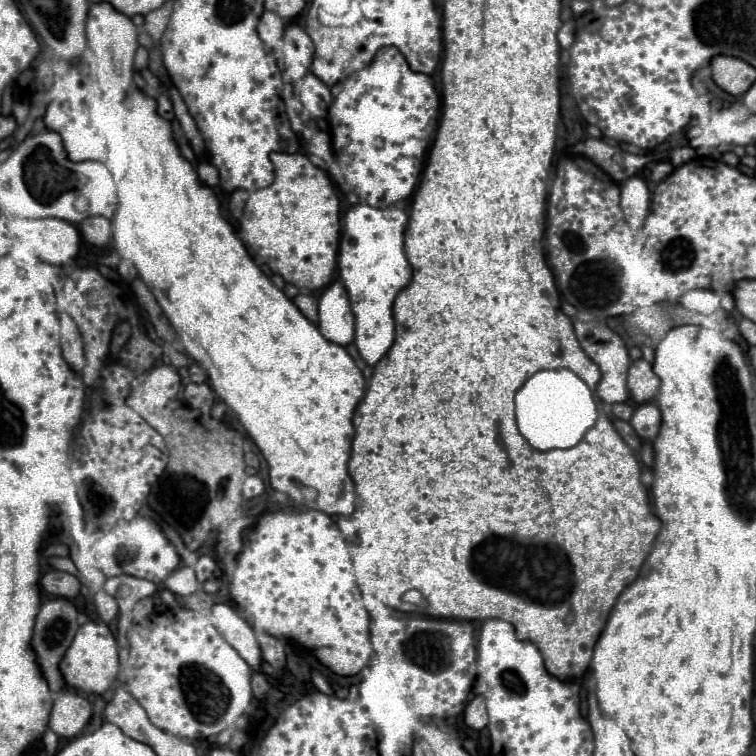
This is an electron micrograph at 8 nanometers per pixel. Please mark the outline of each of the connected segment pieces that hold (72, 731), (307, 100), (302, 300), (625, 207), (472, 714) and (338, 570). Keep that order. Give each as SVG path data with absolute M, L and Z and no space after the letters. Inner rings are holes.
M59 692L49 714L49 728L63 738L73 738L91 718L91 704L87 698L73 692Z
M309 72L303 78L301 84L301 104L305 106L305 110L313 116L313 118L327 118L329 106L333 102L331 90L327 84L323 84L313 72Z
M299 294L293 298L293 302L305 314L305 318L309 318L311 322L317 322L317 298L309 294Z
M637 176L621 182L619 188L621 188L621 210L625 214L625 220L633 230L637 230L641 228L649 212L649 200L651 200L649 188Z
M475 696L467 708L465 708L465 724L469 728L481 730L487 726L487 710L485 710L485 698L483 696Z
M301 508L301 510L273 510L273 512L265 512L261 514L255 524L245 530L245 542L243 542L243 550L241 554L237 556L237 568L233 572L233 576L227 580L227 590L229 590L229 596L231 600L237 604L237 608L247 616L247 618L255 618L263 624L265 630L269 630L269 634L273 636L287 636L291 638L293 642L297 642L299 646L303 648L309 648L313 652L313 656L323 664L327 666L333 674L337 676L355 676L359 674L371 660L373 656L373 646L371 646L371 638L369 638L369 612L365 610L363 606L363 600L361 600L361 590L357 588L355 580L353 580L353 574L351 574L351 556L349 556L349 548L347 548L347 542L345 538L341 536L341 532L337 530L337 526L333 524L331 516L327 516L325 512L319 512L319 510L307 510L307 508Z

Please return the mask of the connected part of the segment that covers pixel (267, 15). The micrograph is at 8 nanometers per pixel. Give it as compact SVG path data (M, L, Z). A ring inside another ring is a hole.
M265 10L263 16L259 18L259 26L257 26L257 32L261 36L261 40L267 44L267 46L275 46L281 36L283 36L283 30L285 30L285 20L279 18L277 14Z

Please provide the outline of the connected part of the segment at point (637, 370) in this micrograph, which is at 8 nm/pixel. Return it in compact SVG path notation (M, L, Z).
M639 358L639 360L631 362L631 366L629 366L627 386L629 386L631 398L637 404L645 404L655 398L655 394L659 390L659 378L655 376L651 364L645 362L643 358Z

